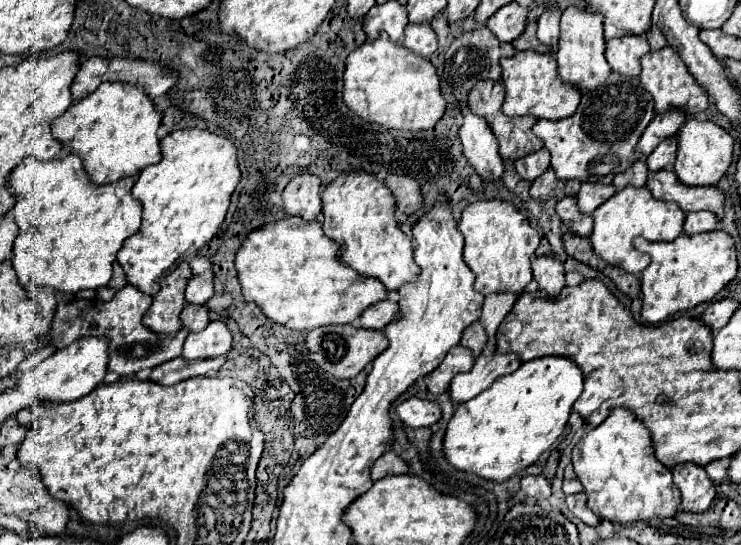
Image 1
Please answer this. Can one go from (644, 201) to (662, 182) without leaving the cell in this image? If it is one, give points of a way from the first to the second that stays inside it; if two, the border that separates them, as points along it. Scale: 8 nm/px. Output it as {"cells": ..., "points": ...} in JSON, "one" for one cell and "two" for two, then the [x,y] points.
{"cells":"two","points":[[645,187],[648,188],[648,190],[652,193],[652,196],[654,196],[654,198],[666,202],[676,203],[686,213]]}

